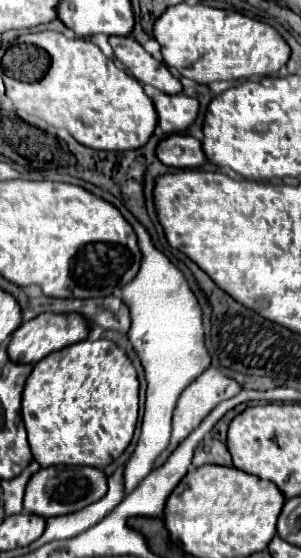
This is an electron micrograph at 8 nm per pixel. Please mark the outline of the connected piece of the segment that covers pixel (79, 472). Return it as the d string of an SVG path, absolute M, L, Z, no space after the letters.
M48 467L40 469L36 475L32 475L32 481L28 481L28 489L24 495L24 511L34 513L40 517L56 517L80 511L88 507L90 503L104 497L106 487L106 475L92 467Z

